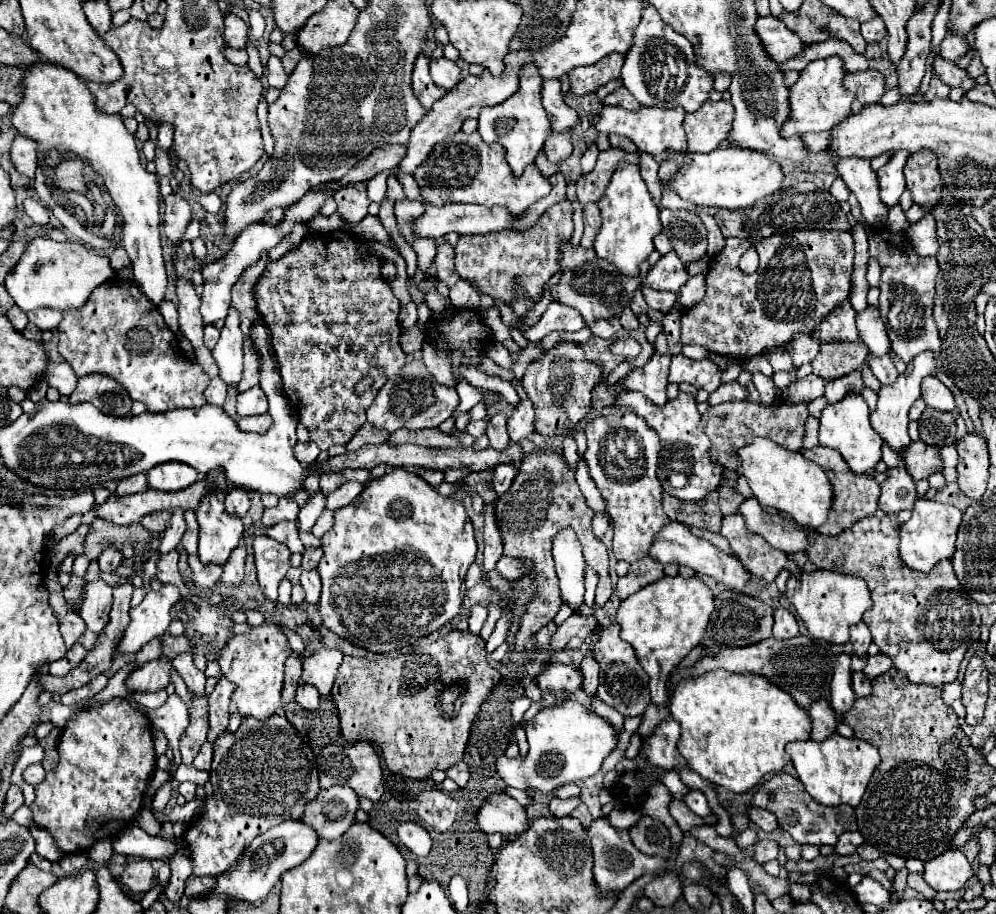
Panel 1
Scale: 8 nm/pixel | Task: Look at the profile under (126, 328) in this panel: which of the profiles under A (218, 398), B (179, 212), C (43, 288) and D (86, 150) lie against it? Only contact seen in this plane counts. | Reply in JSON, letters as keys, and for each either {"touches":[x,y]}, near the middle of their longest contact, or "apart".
{"A":{"touches":[205,389]},"B":"apart","C":{"touches":[89,296]},"D":{"touches":[144,294]}}

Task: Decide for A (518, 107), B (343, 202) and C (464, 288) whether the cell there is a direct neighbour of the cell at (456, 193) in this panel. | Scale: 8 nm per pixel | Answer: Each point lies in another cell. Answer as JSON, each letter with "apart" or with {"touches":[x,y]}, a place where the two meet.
{"A":{"touches":[505,155]},"B":"apart","C":"apart"}

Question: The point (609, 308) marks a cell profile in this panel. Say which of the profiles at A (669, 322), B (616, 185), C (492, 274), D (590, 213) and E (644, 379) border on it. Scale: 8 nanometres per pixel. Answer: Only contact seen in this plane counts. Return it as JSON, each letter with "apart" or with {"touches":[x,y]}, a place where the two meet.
{"A":"apart","B":{"touches":[612,264]},"C":{"touches":[559,253]},"D":{"touches":[585,246]},"E":"apart"}

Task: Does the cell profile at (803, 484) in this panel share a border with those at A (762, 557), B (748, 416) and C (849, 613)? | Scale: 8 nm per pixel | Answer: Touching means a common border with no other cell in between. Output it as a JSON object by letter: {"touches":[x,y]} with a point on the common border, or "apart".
{"A":"apart","B":{"touches":[767,438]},"C":"apart"}

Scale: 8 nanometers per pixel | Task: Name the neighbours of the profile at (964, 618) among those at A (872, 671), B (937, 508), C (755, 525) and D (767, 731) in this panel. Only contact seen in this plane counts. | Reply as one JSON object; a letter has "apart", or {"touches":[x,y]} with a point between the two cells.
{"A":{"touches":[889,658]},"B":{"touches":[909,566]},"C":{"touches":[809,542]},"D":"apart"}

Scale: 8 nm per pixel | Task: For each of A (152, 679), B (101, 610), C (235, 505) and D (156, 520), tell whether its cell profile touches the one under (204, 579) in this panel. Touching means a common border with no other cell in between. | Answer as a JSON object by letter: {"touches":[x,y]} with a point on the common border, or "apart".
{"A":"apart","B":"apart","C":"apart","D":"apart"}

